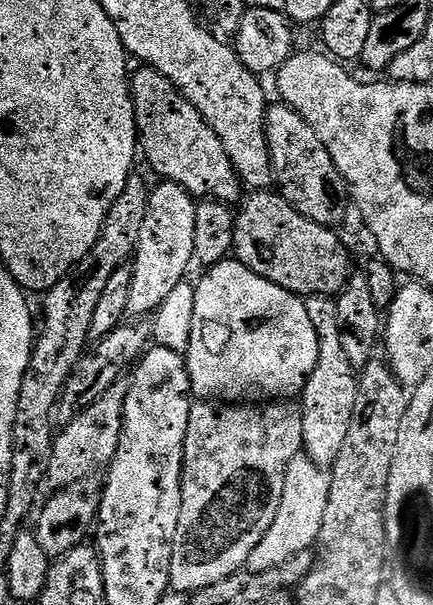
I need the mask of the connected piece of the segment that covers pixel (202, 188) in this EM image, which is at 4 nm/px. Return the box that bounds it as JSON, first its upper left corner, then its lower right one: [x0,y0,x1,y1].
[132,90,241,205]

